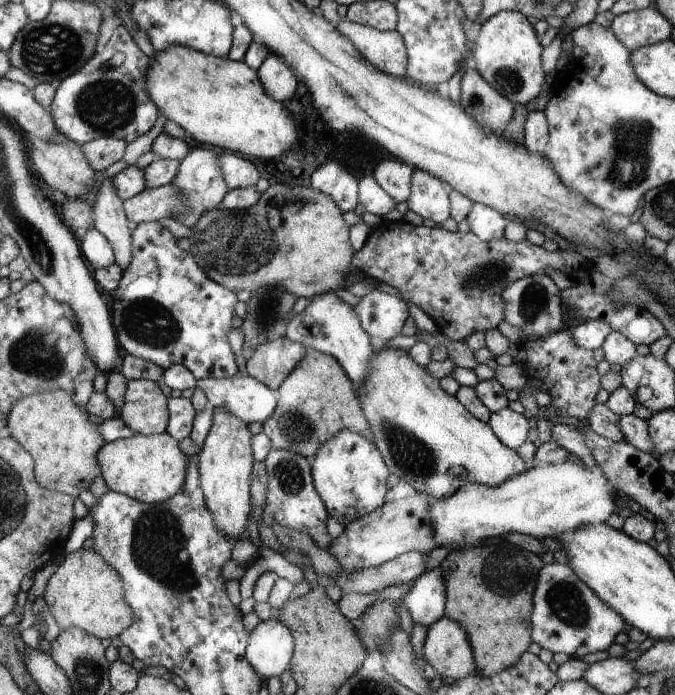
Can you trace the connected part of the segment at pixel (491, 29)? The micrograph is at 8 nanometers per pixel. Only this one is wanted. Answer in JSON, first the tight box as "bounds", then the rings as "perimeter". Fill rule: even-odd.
{"bounds":[471,11,544,105],"perimeter":[[[500,11],[485,20],[481,23],[471,58],[480,76],[515,105],[526,105],[534,100],[544,84],[544,72],[540,64],[542,46],[526,17],[518,11]]]}

